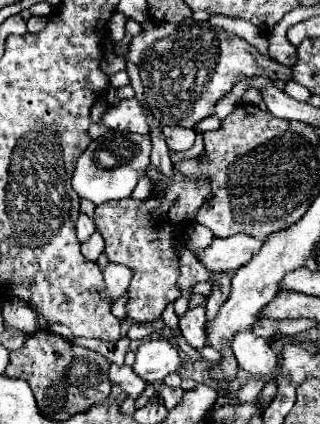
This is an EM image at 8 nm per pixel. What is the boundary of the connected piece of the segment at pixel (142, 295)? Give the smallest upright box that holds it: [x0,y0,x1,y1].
[95,168,211,324]

